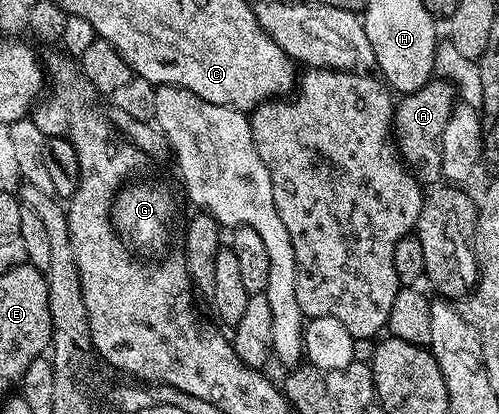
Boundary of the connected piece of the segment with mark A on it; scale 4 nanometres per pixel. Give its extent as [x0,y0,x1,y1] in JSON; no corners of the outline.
[392,78,456,186]

